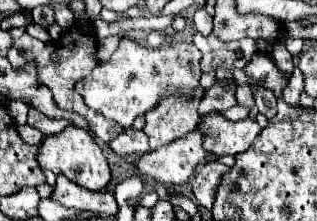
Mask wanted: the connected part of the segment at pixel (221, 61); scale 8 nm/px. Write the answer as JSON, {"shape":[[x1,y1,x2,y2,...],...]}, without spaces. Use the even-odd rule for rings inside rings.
{"shape":[[194,34,194,46,202,52,202,70,208,72,212,68,242,68,248,62,256,48,256,42,250,38,238,42,222,42,216,34,202,36]]}

